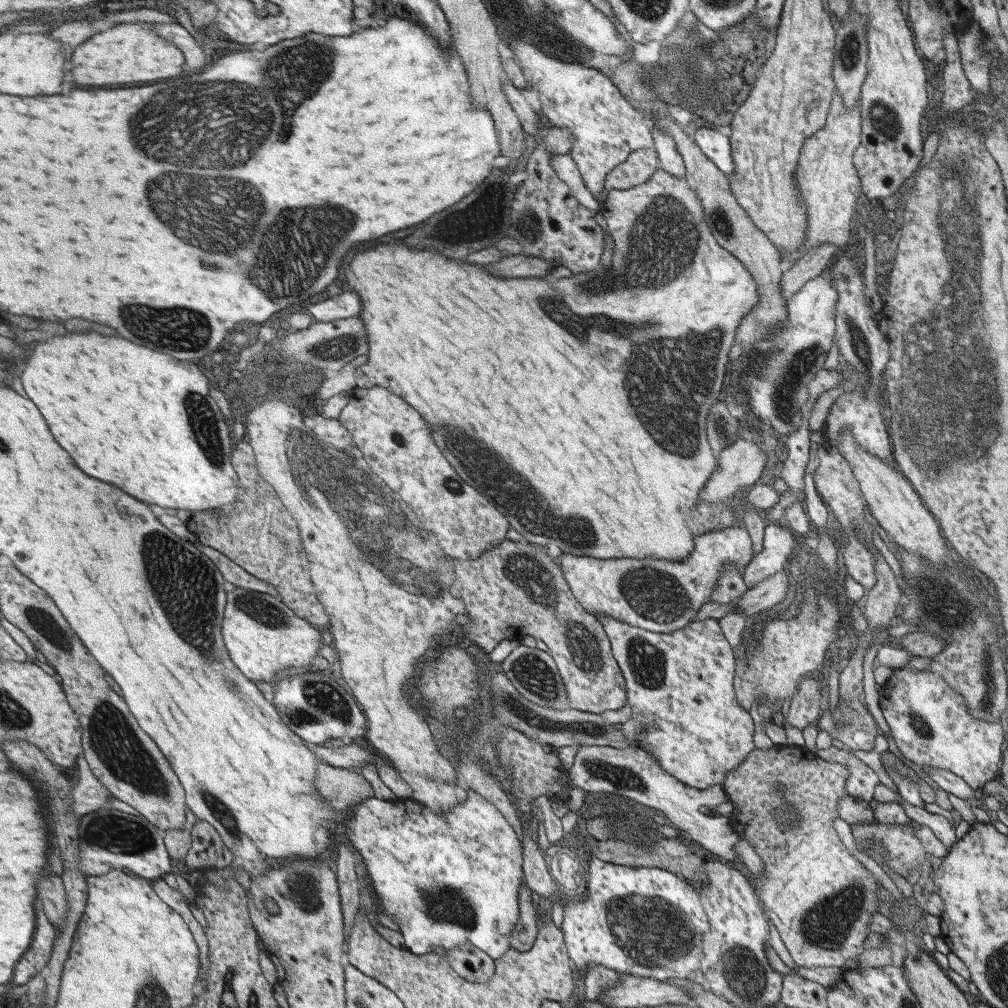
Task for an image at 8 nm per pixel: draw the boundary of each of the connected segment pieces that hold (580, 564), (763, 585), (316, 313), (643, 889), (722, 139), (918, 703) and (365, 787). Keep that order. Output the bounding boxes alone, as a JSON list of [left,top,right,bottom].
[[556,526,753,633],[737,570,788,617],[307,292,361,322],[560,856,709,981],[694,127,734,177],[879,664,1003,790],[316,762,374,813]]

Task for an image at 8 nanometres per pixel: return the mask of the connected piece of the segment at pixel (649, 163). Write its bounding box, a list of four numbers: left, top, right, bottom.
[603,148,659,190]

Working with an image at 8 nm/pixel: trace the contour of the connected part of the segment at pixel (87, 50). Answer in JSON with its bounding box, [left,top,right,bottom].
[73,23,185,84]

